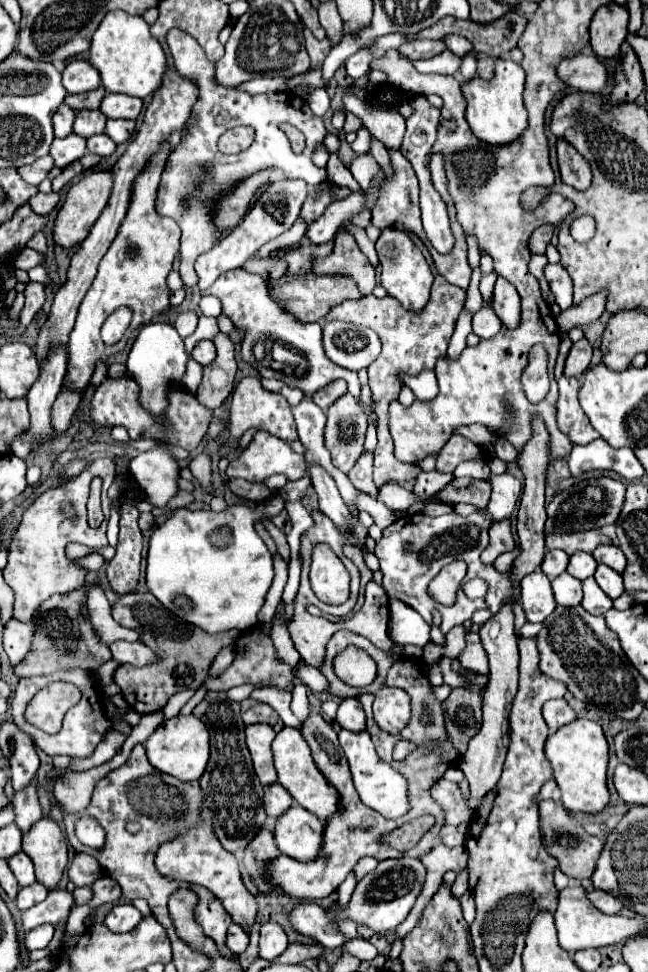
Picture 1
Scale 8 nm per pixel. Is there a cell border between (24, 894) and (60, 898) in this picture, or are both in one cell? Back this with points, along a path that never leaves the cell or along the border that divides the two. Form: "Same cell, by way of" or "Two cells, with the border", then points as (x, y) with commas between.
Two cells, with the border (22, 912), (27, 912), (29, 909), (31, 909), (31, 907), (34, 907), (35, 905), (42, 903), (47, 898), (47, 895), (50, 892)

